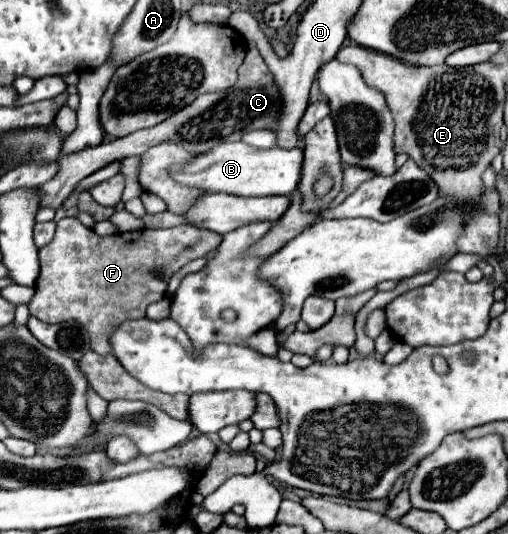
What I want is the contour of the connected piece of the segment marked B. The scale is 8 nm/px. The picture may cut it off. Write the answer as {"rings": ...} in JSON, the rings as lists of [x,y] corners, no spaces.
{"rings":[[[232,142],[232,144],[220,144],[216,146],[216,150],[196,156],[188,166],[174,166],[172,178],[180,184],[188,184],[206,192],[226,192],[238,196],[292,194],[300,182],[302,162],[304,162],[304,152],[300,148],[258,150],[244,142]]]}

